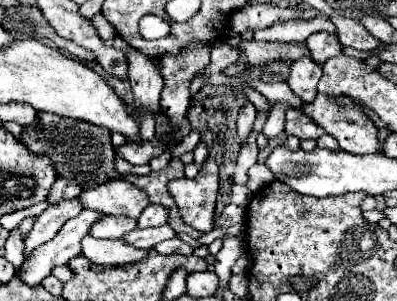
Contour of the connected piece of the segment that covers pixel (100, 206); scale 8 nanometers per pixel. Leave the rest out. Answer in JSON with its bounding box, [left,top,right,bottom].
[77,180,147,220]

